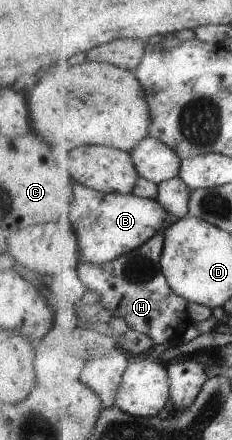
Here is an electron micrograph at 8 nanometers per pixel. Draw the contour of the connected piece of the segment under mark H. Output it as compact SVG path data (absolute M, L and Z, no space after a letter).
M166 228L138 250L130 251L110 263L80 263L76 268L88 290L99 293L101 305L114 311L114 317L124 320L130 329L148 335L155 345L180 342L184 331L192 325L187 313L189 302L170 288L161 267L162 251L165 248L164 231Z

